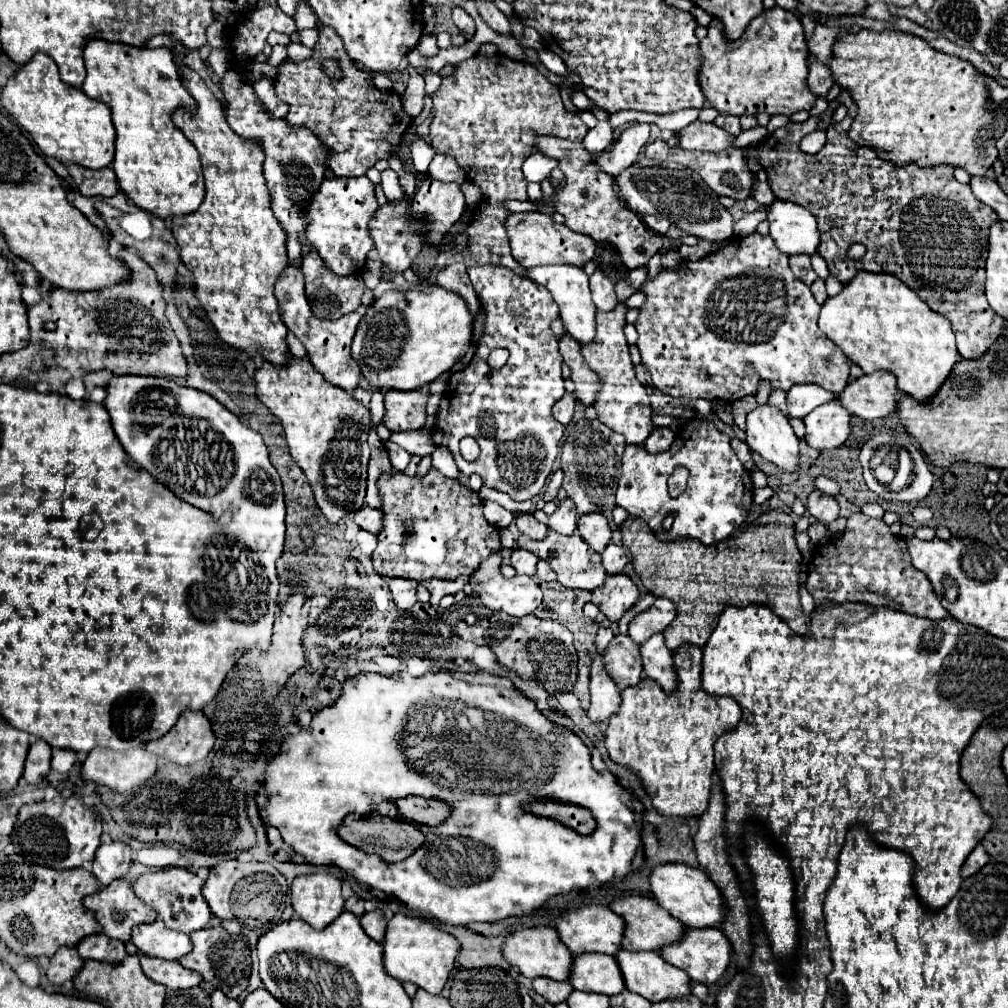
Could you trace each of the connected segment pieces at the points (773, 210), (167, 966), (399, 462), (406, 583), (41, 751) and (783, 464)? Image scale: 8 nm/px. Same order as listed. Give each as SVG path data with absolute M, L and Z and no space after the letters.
M774 201L768 213L770 223L770 237L774 239L776 247L786 255L814 255L820 245L818 221L816 217L788 201Z
M140 955L140 965L146 977L152 981L168 987L168 989L190 989L202 983L202 975L190 969L184 969L178 961L166 961L166 959L154 959Z
M388 441L388 443L386 443L386 451L388 451L388 457L390 457L392 465L394 465L398 471L404 471L404 469L408 467L408 463L410 463L410 453L408 453L406 449L402 449L400 445Z
M392 579L390 581L390 591L394 595L394 603L398 609L408 611L418 601L416 587L418 587L418 583L410 581L410 579Z
M34 739L26 757L26 767L22 777L32 785L38 785L40 781L44 781L50 771L50 755L52 755L52 747L42 739Z
M770 403L748 413L746 443L754 453L762 455L764 461L774 463L784 473L798 473L798 437L794 435L792 425L782 415L782 411L772 407Z

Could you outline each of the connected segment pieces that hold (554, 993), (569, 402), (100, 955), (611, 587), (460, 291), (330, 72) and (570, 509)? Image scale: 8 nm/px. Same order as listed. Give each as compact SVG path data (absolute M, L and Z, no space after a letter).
M538 977L532 981L534 985L534 991L538 995L542 995L548 1003L552 1005L558 1005L562 1001L568 999L568 995L572 993L572 985L570 983L560 983L560 981L552 981L552 979L546 979L546 977Z
M564 395L556 405L554 405L554 417L558 423L568 425L572 415L574 415L574 405L576 405L576 397L572 395Z
M104 933L84 937L76 949L82 959L94 959L94 961L104 961L104 963L120 963L126 957L124 943Z
M608 575L604 585L592 591L592 603L606 615L608 621L620 617L638 601L638 587L626 575Z
M456 263L456 265L450 265L442 271L438 271L436 283L448 291L456 291L456 295L460 295L468 303L468 309L472 311L472 319L476 319L476 315L480 311L480 301L472 289L466 267L462 263Z
M325 59L323 61L323 71L326 75L328 75L332 79L341 79L343 78L343 74L340 71L339 64L334 59Z
M564 499L550 517L542 510L537 510L534 518L541 523L546 523L550 529L562 535L572 535L576 531L576 507L572 499Z

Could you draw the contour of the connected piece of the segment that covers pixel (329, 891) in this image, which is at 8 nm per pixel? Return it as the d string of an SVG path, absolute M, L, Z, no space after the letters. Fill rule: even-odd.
M332 873L298 875L290 885L292 909L314 929L324 929L344 911L340 885Z

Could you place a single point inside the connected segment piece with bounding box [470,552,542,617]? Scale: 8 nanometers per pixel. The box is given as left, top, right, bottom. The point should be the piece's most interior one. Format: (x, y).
(518, 596)

